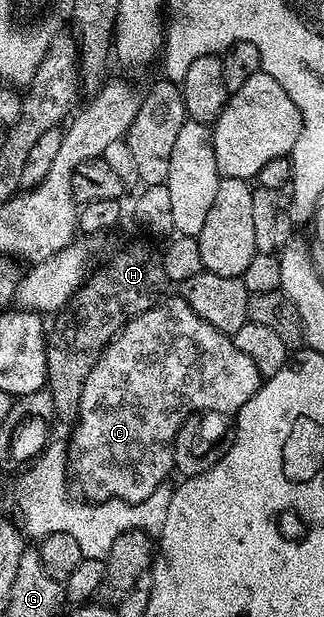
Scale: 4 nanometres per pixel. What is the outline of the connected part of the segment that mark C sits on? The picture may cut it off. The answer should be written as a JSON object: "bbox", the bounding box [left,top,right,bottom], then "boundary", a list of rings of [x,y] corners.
{"bbox":[67,298,263,500],"boundary":[[[168,298],[135,316],[110,340],[83,384],[77,420],[72,427],[73,439],[67,442],[67,458],[72,469],[73,466],[77,469],[77,482],[86,499],[147,500],[155,488],[166,485],[165,477],[174,473],[173,441],[189,415],[202,414],[205,410],[236,415],[261,387],[263,379],[255,360],[239,352],[230,335],[207,324],[184,298]]]}

